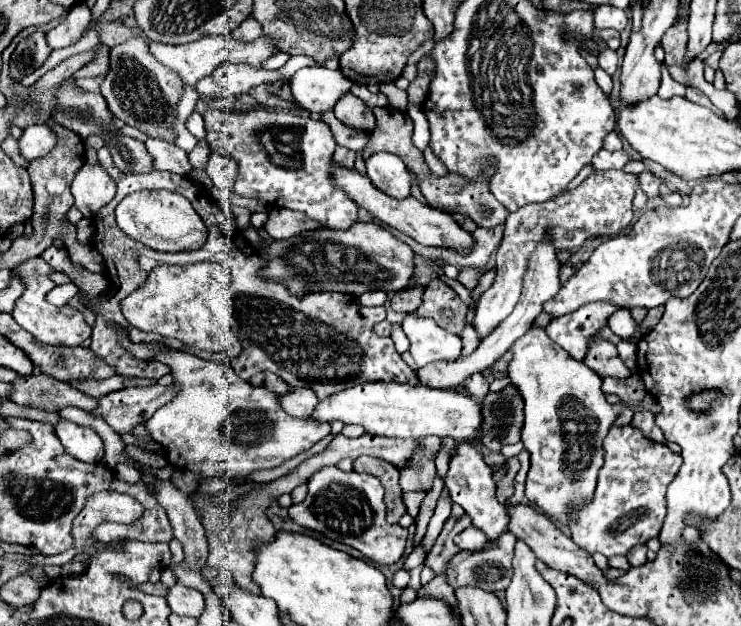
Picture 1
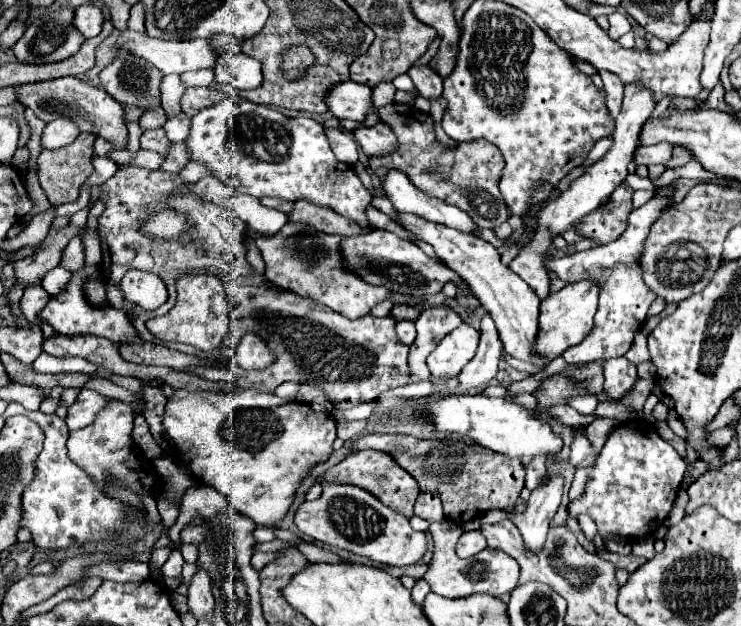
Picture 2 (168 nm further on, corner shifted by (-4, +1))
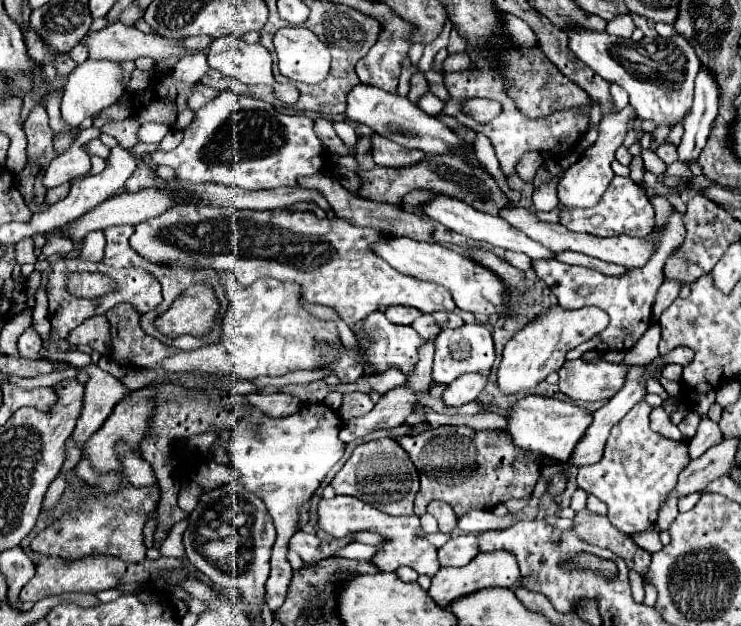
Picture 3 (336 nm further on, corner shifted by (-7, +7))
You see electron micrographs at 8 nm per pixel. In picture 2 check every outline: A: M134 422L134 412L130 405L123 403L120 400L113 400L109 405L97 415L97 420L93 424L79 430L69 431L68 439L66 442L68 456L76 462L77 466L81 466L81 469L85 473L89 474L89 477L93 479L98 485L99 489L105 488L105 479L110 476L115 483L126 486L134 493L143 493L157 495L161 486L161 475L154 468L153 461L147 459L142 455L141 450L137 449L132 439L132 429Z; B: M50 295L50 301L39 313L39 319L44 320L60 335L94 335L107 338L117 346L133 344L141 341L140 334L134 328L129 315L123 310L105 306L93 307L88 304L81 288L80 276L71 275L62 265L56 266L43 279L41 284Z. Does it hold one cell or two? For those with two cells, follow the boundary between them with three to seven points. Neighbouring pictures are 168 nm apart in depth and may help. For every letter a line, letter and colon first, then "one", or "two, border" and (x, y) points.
A: one
B: two, border (71, 275), (66, 288), (50, 297)

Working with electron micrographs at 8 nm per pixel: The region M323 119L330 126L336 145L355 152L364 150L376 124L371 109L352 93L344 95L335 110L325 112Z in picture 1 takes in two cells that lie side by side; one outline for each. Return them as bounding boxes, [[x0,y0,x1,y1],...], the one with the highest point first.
[[333,93,376,135],[323,111,369,152]]

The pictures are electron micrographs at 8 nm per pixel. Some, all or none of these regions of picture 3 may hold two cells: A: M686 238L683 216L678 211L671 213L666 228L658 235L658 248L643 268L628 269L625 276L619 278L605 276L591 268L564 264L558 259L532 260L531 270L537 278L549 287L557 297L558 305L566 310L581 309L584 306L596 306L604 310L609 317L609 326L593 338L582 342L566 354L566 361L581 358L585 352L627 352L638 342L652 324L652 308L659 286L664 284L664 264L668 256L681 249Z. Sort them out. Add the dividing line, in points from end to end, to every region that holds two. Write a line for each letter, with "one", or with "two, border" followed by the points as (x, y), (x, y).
A: one

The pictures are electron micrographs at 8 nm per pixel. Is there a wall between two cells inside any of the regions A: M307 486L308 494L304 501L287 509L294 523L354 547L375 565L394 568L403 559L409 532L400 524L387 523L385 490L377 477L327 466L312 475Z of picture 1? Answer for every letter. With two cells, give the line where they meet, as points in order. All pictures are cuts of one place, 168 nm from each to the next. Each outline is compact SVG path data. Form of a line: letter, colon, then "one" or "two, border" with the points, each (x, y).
A: one

